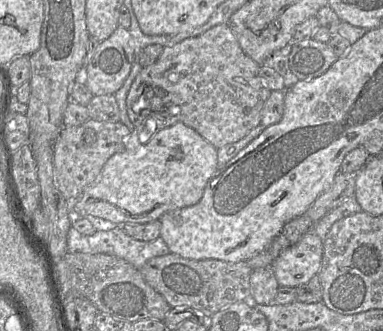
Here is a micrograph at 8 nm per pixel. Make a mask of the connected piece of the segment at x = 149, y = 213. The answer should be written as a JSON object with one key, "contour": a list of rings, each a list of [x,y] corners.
{"contour":[[[177,122],[155,133],[147,143],[140,142],[139,129],[134,127],[123,139],[124,149],[112,155],[97,179],[75,199],[66,199],[71,218],[92,216],[116,224],[141,224],[159,220],[165,213],[192,206],[200,201],[209,181],[218,170],[217,148],[193,128]]]}

